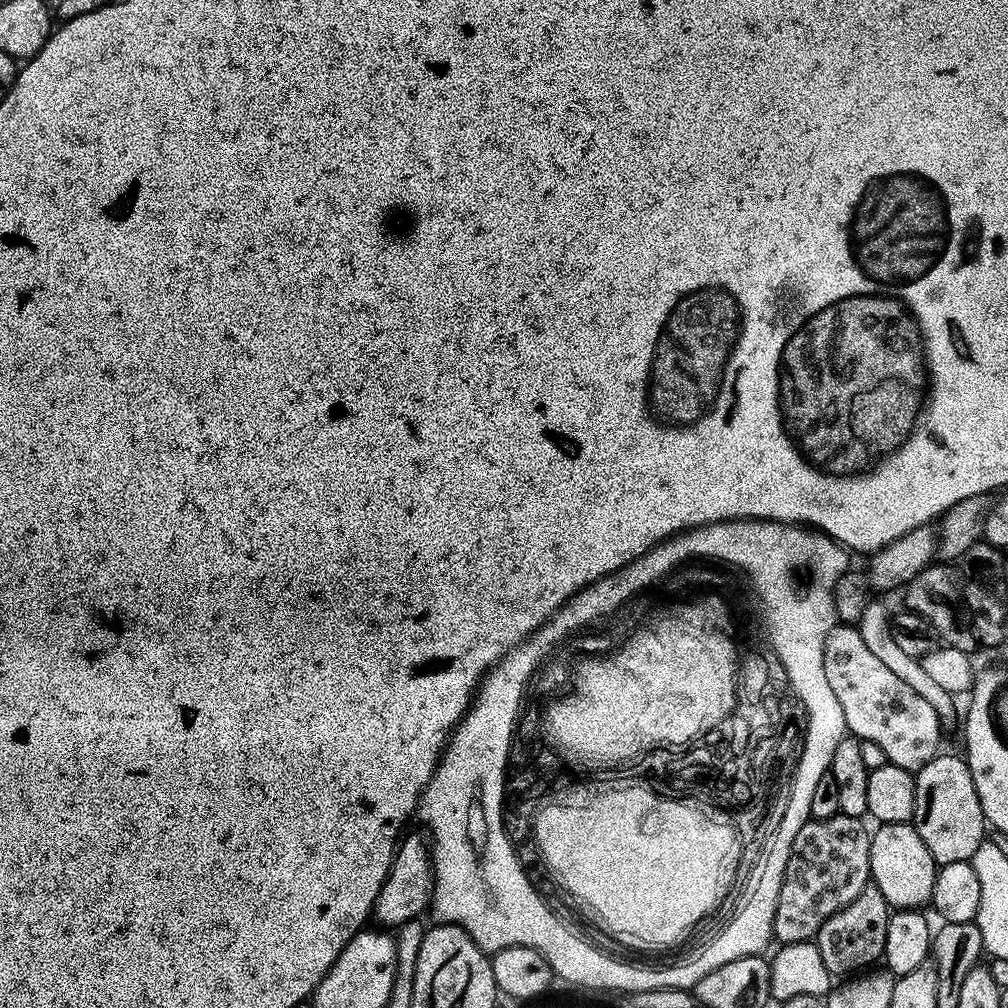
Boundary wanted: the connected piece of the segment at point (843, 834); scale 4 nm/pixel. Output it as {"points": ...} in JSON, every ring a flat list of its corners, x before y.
{"points":[[839,814,825,820,811,819,794,838,792,857,786,862,782,890,772,923,773,937,780,944,811,941,831,916,838,914,870,882,870,828,858,816]]}

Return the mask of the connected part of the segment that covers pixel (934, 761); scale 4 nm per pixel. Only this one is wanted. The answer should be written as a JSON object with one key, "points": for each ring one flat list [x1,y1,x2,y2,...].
{"points":[[937,754,915,773,915,778,916,797,910,823,918,838,926,842,926,850,930,850,937,865,971,861,975,851,986,840,986,821,967,759,960,754]]}

